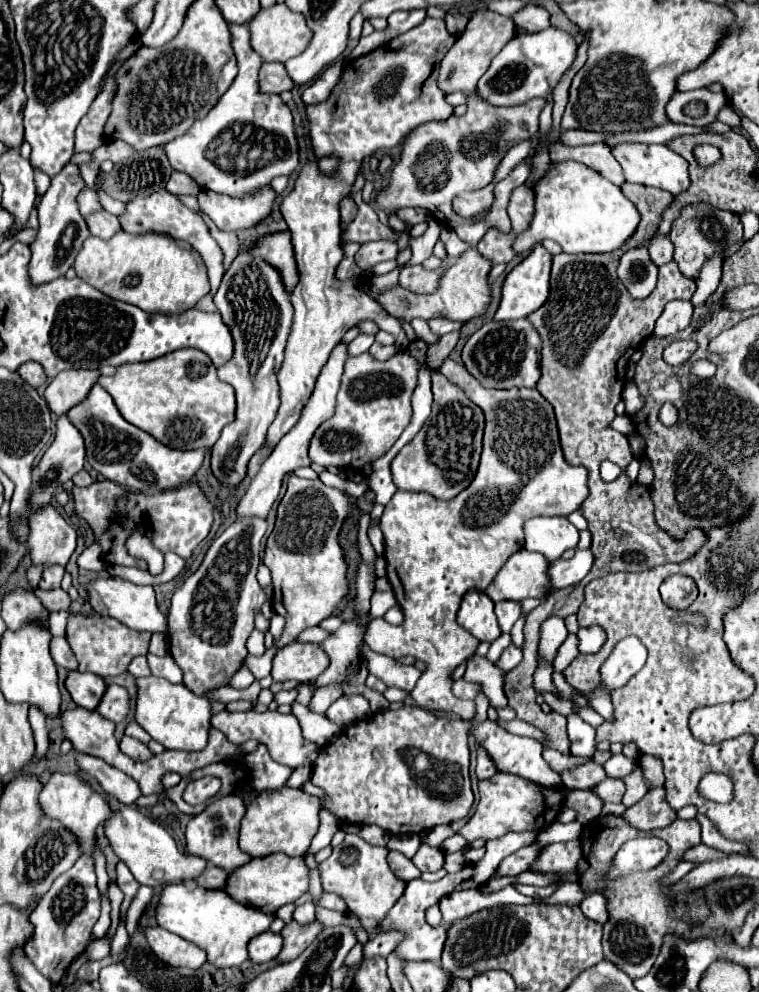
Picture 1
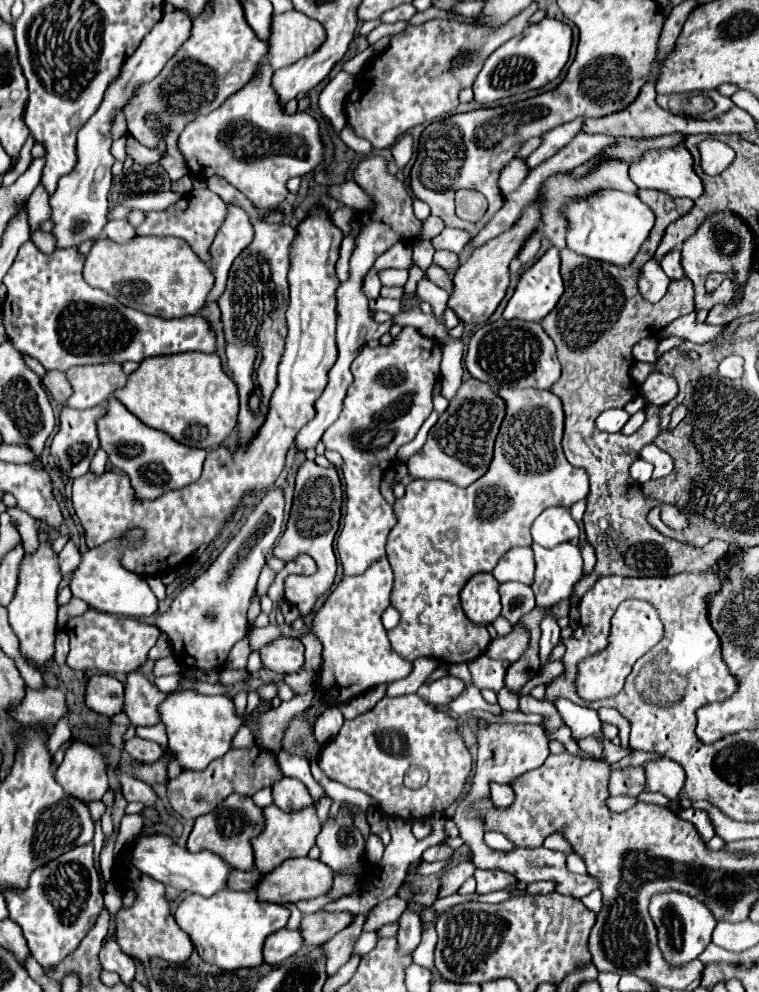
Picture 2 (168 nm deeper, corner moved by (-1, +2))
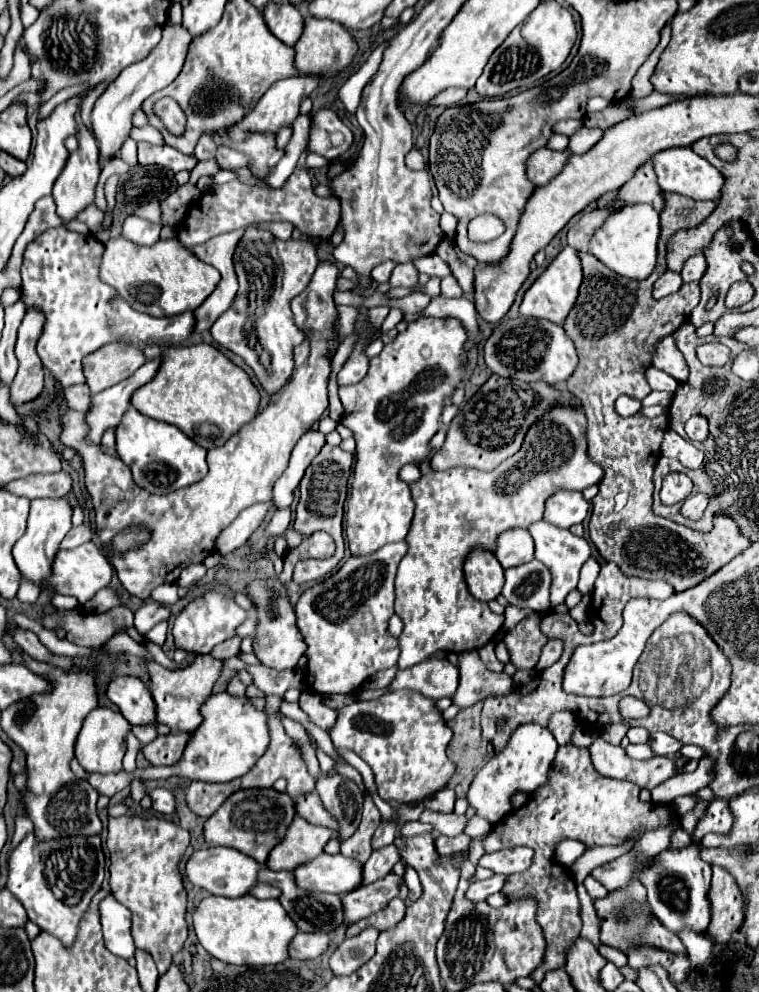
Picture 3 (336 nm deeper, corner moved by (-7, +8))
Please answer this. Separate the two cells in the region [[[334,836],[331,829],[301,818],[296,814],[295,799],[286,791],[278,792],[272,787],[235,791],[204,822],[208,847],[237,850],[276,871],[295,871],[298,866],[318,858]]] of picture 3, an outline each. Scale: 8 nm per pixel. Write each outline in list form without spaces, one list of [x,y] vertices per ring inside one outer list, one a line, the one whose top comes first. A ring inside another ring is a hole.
[[[272,787],[238,790],[231,794],[221,804],[221,807],[204,822],[205,841],[208,847],[228,847],[250,856],[257,862],[266,863],[268,853],[271,853],[271,850],[282,842],[288,827],[291,826],[296,816],[298,814],[296,814],[295,799],[286,791],[278,792]]]
[[[299,815],[288,827],[286,836],[268,853],[266,866],[276,871],[295,871],[298,866],[323,854],[335,833],[326,827],[310,824]]]

